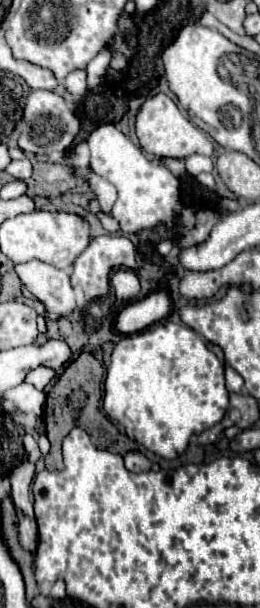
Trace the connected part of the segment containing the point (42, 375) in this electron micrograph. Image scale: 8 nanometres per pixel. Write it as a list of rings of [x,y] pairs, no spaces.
[[[35,368],[33,372],[29,372],[29,376],[27,376],[27,382],[29,384],[33,384],[37,390],[43,390],[45,386],[49,386],[51,384],[51,380],[57,376],[57,372],[55,370],[51,370],[51,368]]]

